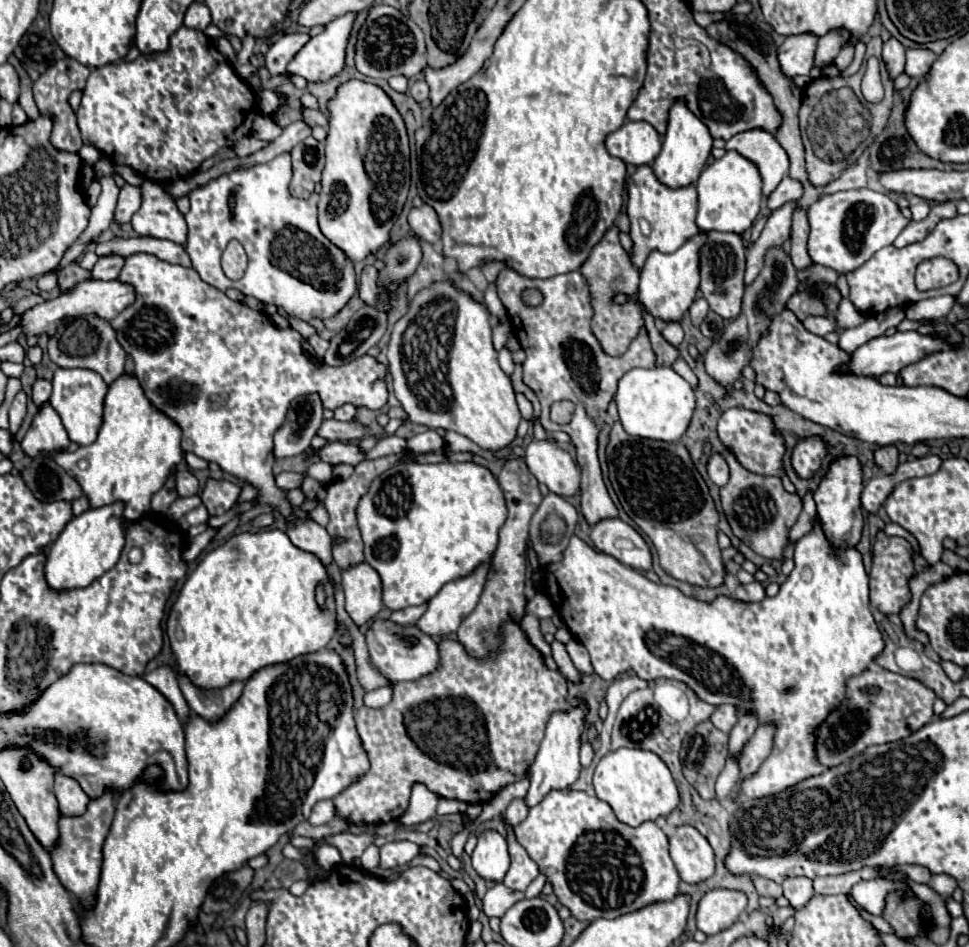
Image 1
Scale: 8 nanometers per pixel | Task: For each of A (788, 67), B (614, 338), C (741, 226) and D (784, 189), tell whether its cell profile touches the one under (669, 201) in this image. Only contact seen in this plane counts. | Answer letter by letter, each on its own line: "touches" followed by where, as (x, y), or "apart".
A: apart
B: touches (632, 263)
C: touches (697, 208)
D: apart

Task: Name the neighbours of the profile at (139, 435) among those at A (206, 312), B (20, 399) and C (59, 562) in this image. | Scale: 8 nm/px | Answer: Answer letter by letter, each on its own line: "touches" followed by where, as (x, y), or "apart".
A: touches (160, 412)
B: apart
C: touches (111, 504)

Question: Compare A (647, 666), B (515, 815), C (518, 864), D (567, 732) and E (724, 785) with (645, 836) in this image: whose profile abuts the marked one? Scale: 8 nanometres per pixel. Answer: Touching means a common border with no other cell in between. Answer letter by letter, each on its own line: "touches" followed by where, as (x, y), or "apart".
A: apart
B: touches (524, 819)
C: touches (526, 850)
D: touches (547, 794)
E: apart

